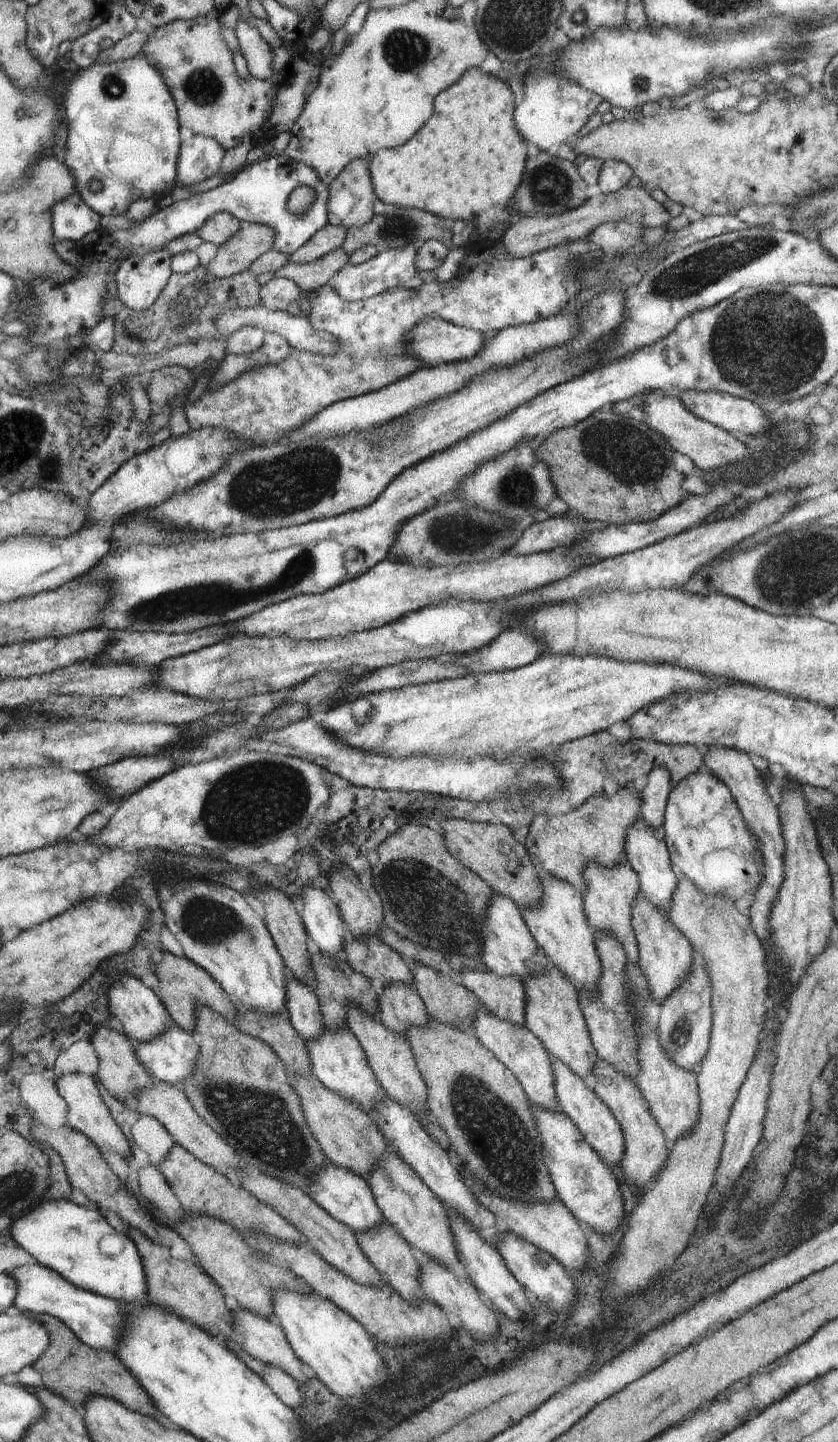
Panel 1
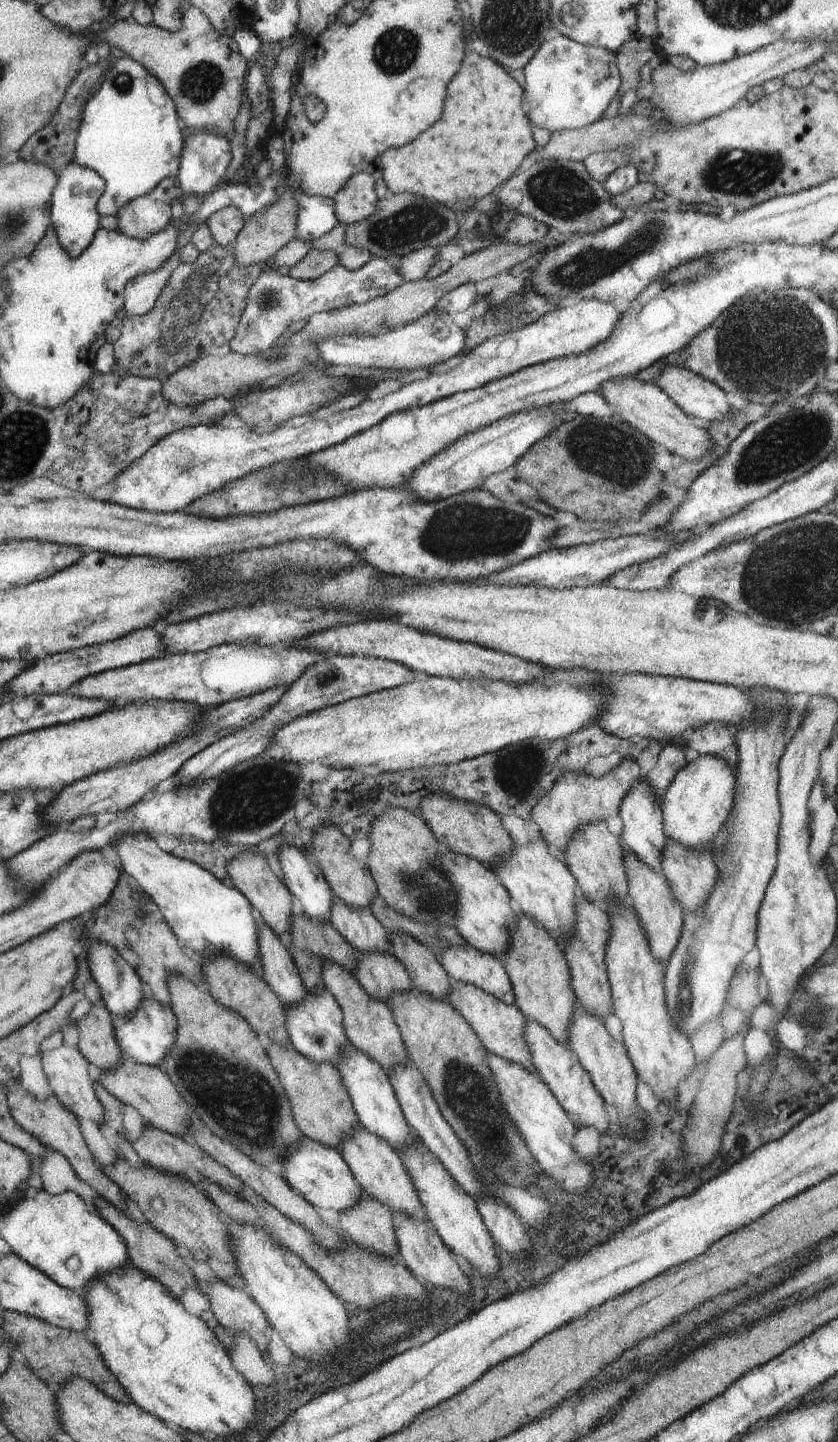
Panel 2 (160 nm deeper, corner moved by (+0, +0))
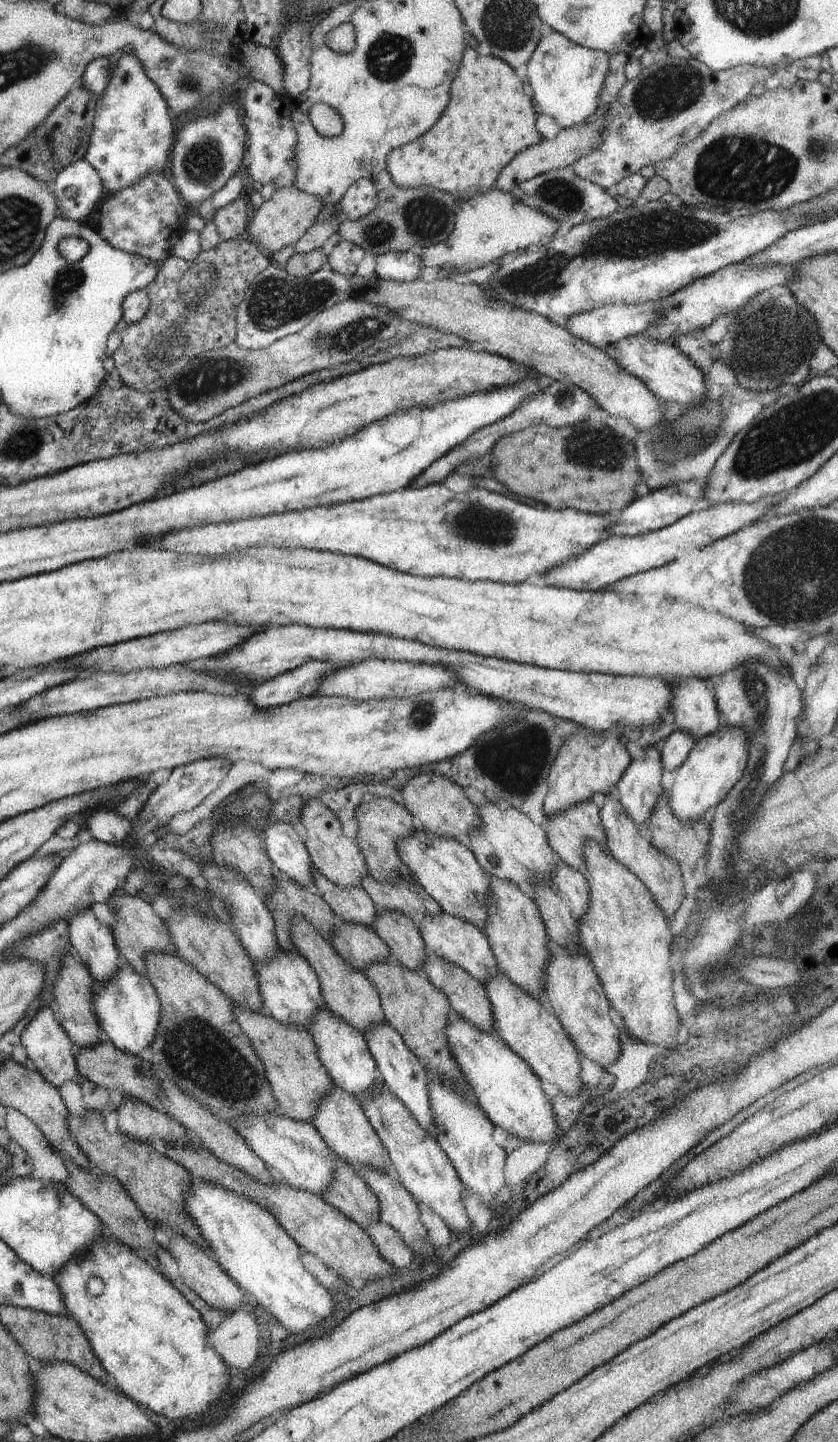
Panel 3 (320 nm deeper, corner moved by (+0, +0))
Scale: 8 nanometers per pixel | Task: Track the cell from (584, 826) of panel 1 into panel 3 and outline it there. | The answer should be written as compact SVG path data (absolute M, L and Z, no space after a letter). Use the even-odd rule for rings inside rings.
M580 727L580 732L568 738L560 748L547 777L548 793L542 806L545 817L560 814L570 806L576 806L578 802L592 800L595 793L608 794L620 782L632 758L624 746L623 739L614 730L601 733L596 734L596 731ZM592 736L600 738L598 746L590 744Z

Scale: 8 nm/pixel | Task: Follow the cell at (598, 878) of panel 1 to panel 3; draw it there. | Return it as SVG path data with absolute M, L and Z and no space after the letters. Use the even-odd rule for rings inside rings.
M593 800L578 802L576 806L570 806L568 810L560 812L560 814L544 817L541 825L545 830L546 838L548 838L548 845L559 858L559 861L570 866L572 870L580 872L587 880L588 870L586 870L586 860L584 860L584 844L592 840L592 842L598 842L600 846L607 848L607 839L602 825L600 809Z

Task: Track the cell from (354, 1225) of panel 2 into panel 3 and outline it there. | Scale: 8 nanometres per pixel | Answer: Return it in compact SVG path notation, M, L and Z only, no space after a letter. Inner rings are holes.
M336 1157L334 1184L321 1198L348 1220L366 1229L372 1222L380 1221L379 1201L357 1172L357 1169Z

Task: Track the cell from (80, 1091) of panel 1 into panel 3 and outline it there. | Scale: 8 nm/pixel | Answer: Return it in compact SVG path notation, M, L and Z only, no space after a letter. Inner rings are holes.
M44 1008L36 1014L36 1018L24 1028L20 1037L21 1046L28 1052L28 1057L34 1062L37 1072L47 1082L50 1082L56 1089L60 1088L64 1082L76 1082L76 1076L80 1076L76 1067L75 1047L61 1029L53 1016L53 1008Z

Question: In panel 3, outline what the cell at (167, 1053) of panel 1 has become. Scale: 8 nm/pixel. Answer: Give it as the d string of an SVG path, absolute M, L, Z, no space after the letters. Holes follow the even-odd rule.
M120 954L120 972L116 974L116 978L106 984L95 982L94 992L96 994L92 996L92 1002L96 1017L113 1046L134 1056L139 1056L145 1048L152 1046L156 1030L160 1030L162 1004L149 980L140 978L123 954Z

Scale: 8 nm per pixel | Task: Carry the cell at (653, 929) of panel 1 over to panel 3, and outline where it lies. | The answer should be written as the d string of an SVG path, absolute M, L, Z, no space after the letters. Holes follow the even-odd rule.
M616 786L612 792L608 792L605 796L606 799L604 806L600 809L600 815L606 834L608 852L612 854L612 858L616 862L620 862L620 866L626 866L630 870L630 874L634 874L644 884L644 888L648 890L648 894L652 896L654 904L664 914L667 922L672 921L686 896L686 892L684 892L685 874L676 866L676 862L672 862L670 858L660 854L660 850L656 850L650 842L646 842L642 838L638 826L634 822L630 822L628 812L624 810L624 806L620 802Z

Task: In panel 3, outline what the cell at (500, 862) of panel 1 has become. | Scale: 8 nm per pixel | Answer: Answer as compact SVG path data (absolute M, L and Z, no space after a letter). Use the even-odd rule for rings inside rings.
M426 772L415 774L412 780L404 784L400 792L402 806L416 818L417 824L426 832L436 836L448 836L454 838L460 844L466 843L466 837L472 830L480 828L480 812L478 805L472 804L464 792L464 788L454 784L452 780L444 778L442 774Z

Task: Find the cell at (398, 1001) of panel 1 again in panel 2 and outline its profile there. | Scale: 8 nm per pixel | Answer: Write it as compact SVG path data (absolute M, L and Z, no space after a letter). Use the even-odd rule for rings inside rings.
M380 951L362 954L354 978L371 997L384 1002L394 991L401 993L413 988L410 975L396 956Z

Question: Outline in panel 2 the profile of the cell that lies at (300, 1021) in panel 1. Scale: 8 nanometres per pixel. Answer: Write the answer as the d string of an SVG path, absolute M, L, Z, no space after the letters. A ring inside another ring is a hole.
M256 914L255 918L259 942L260 977L268 983L286 1006L305 1000L306 990L293 962L292 954L285 946L285 940L279 938L262 920L260 914Z

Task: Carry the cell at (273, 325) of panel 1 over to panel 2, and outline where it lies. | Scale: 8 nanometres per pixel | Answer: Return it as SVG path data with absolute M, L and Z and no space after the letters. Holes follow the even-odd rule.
M434 308L415 321L386 330L381 334L372 337L334 335L319 341L317 347L321 361L331 365L350 364L362 368L376 366L403 372L420 368L433 370L461 357L465 339L463 330L463 323L451 319L446 313L437 313Z

